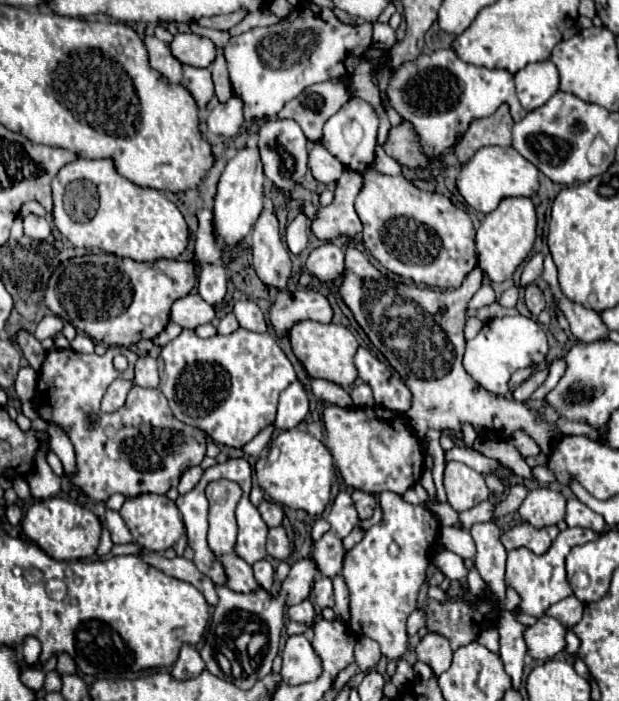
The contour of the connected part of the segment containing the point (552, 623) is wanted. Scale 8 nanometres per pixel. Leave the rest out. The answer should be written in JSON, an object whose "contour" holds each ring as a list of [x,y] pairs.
{"contour":[[[550,616],[538,618],[538,622],[526,630],[528,656],[534,660],[548,660],[562,652],[566,648],[566,632],[568,628],[560,620]]]}

